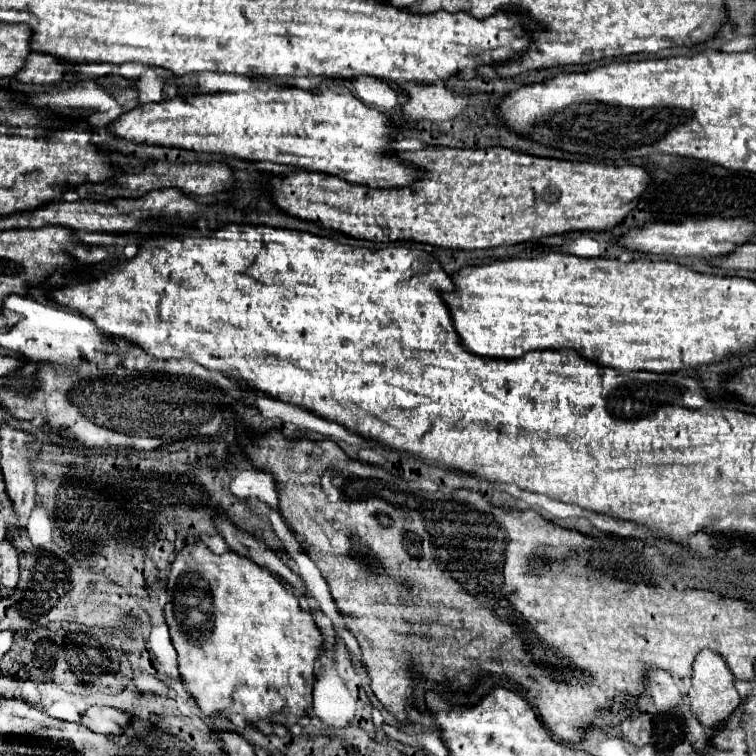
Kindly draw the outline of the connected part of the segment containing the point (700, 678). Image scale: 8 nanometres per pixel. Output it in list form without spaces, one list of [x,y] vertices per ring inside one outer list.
[[[702,651],[694,665],[692,665],[692,685],[688,689],[688,699],[692,713],[698,717],[698,721],[706,727],[716,727],[724,719],[728,719],[730,711],[740,703],[740,695],[734,687],[734,675],[728,667],[728,663],[722,659],[722,655],[714,651]]]

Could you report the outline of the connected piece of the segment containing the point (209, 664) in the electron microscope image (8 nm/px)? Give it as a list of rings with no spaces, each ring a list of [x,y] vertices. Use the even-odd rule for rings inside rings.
[[[196,539],[194,543],[186,543],[178,553],[174,563],[170,565],[170,573],[168,573],[168,583],[166,583],[166,593],[168,593],[168,601],[164,607],[164,615],[166,615],[166,623],[170,627],[170,637],[172,643],[178,651],[178,667],[180,667],[180,675],[182,681],[186,683],[188,691],[192,693],[192,697],[198,701],[202,713],[216,713],[216,711],[234,711],[240,713],[247,725],[254,726],[254,724],[262,719],[268,719],[270,723],[280,723],[290,727],[292,723],[296,723],[296,719],[300,715],[306,713],[308,705],[312,703],[312,673],[314,673],[314,663],[322,653],[322,635],[320,629],[316,627],[312,615],[308,611],[304,611],[300,607],[298,597],[294,595],[294,589],[288,583],[282,583],[280,577],[276,577],[274,573],[270,573],[266,567],[256,565],[254,561],[250,561],[248,557],[242,557],[234,551],[216,555],[208,549],[208,545],[200,539]]]

